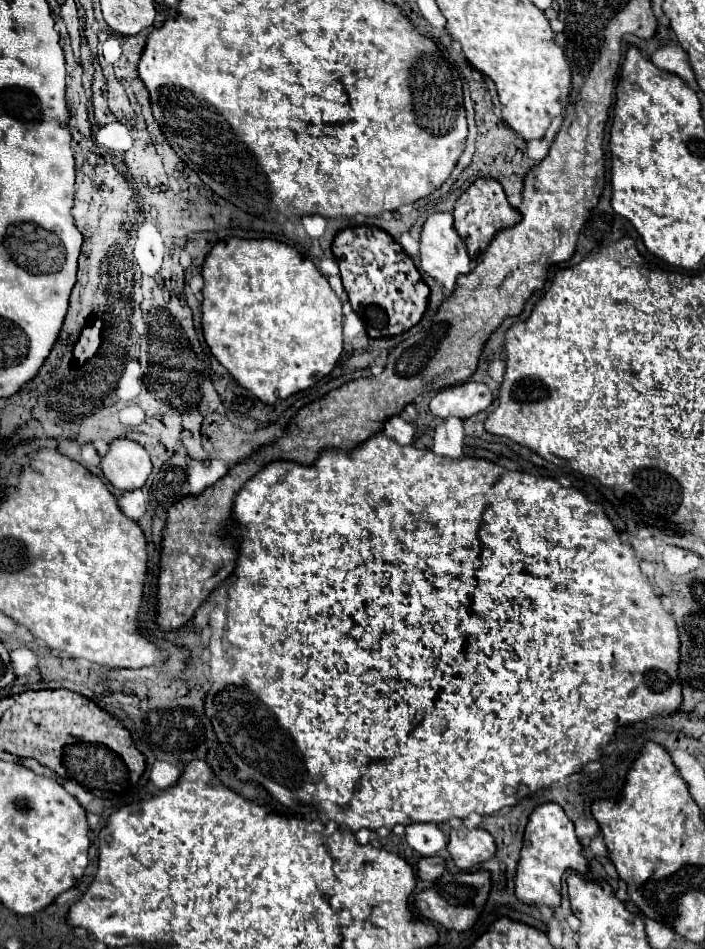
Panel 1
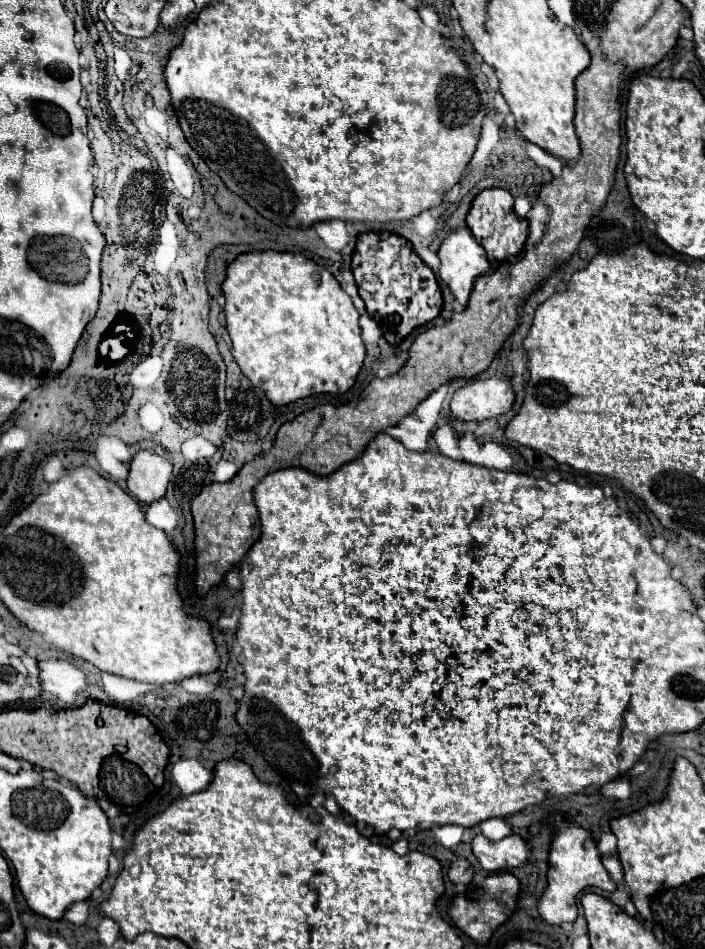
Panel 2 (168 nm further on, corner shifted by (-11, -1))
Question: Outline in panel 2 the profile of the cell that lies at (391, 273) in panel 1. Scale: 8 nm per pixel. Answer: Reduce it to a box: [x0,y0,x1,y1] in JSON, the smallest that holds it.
[352,232,442,344]

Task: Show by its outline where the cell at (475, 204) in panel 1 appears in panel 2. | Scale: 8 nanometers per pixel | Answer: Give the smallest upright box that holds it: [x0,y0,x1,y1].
[466,188,528,268]

